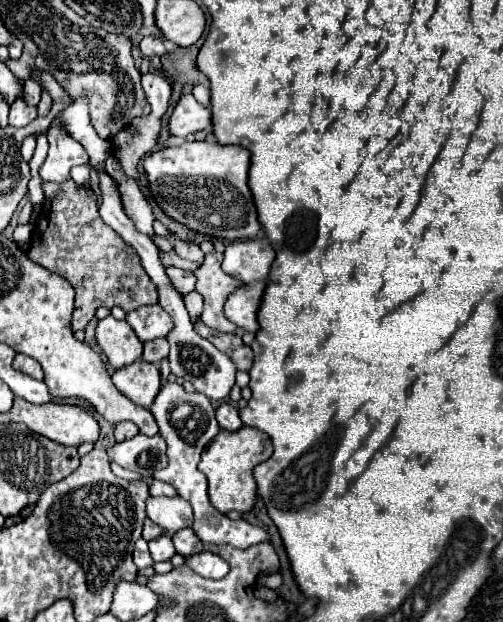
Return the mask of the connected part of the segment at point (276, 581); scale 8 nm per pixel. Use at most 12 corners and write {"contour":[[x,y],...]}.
{"contour":[[280,573],[258,577],[258,585],[276,590],[282,585]]}

